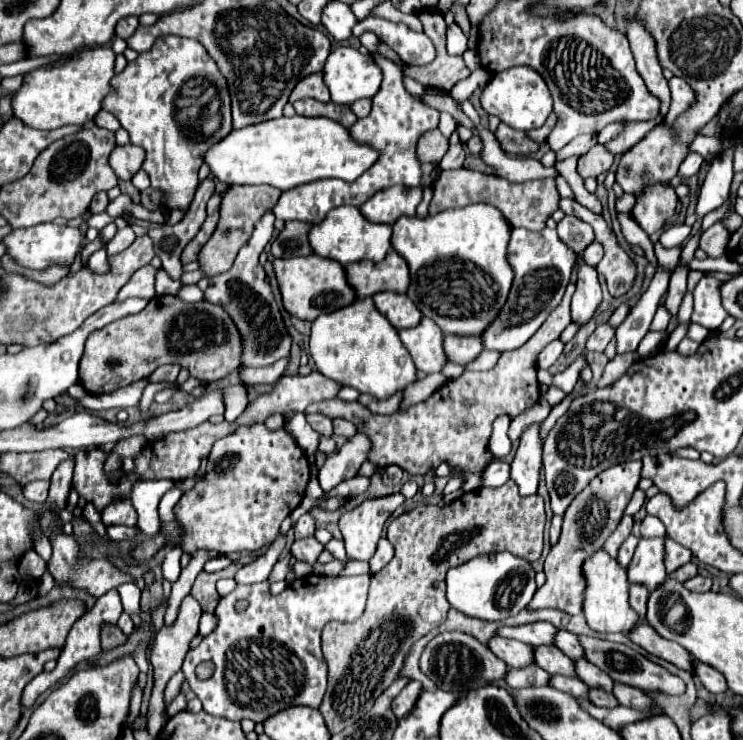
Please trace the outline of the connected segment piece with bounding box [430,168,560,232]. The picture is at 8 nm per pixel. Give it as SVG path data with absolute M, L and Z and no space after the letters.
M444 170L434 184L434 198L430 202L430 214L438 214L448 208L462 208L478 202L486 202L496 206L502 216L510 222L512 228L526 228L526 230L544 230L546 220L558 210L558 190L556 178L542 178L542 180L528 180L528 182L508 182L498 176L490 176L476 170Z

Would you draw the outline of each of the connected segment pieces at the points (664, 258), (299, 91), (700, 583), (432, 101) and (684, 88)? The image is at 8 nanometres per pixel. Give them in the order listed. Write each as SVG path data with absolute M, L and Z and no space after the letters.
M654 242L654 252L656 252L660 266L664 266L664 268L676 266L676 248L664 248L660 242Z
M322 72L310 74L310 76L302 78L302 80L296 84L296 88L294 88L292 94L290 94L290 102L302 100L302 98L316 98L316 100L320 100L320 102L330 102L330 92L326 90Z
M694 576L690 580L684 582L684 586L692 592L706 592L712 588L712 578L704 578L704 576Z
M426 94L426 96L422 96L422 100L426 104L430 104L432 108L438 108L440 112L450 112L460 124L464 124L466 128L474 130L474 122L462 112L460 104L456 104L452 96L446 96L446 94Z
M676 76L670 80L670 92L672 92L672 106L670 106L670 112L668 112L664 122L672 128L672 132L676 136L674 122L680 114L684 114L696 102L696 94L694 94L694 90L690 88L690 84L686 80L676 78Z

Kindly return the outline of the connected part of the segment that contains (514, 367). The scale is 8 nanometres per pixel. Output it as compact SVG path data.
M570 282L565 290L562 302L550 312L550 318L538 328L538 334L512 352L502 352L500 362L494 370L488 372L470 372L466 370L460 378L446 382L424 402L418 402L406 410L380 416L372 414L360 402L344 400L326 400L316 402L306 408L306 414L318 412L328 418L346 418L356 424L356 428L370 436L372 450L370 460L380 466L398 464L414 476L426 474L430 468L438 468L442 462L450 466L450 476L464 476L462 492L470 492L482 486L482 474L492 462L494 454L490 452L490 434L492 422L506 414L510 420L518 414L532 408L540 398L540 384L536 380L536 358L546 344L556 340L562 330L570 324L570 298L576 290L576 284Z

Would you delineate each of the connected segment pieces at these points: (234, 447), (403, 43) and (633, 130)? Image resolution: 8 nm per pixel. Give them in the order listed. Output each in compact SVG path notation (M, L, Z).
M264 422L238 426L228 438L214 442L204 482L186 490L174 508L184 526L184 552L208 548L232 554L270 546L282 520L302 502L308 478L308 460L290 434L268 430Z
M368 16L352 28L353 36L362 36L364 32L374 32L386 46L390 46L402 62L414 66L426 66L436 58L436 48L426 34L410 30L402 22L390 22L378 16Z
M658 118L658 120L652 120L652 122L628 122L626 130L624 130L616 140L612 140L612 142L606 144L606 146L608 146L614 154L624 154L624 152L628 152L636 142L640 142L658 122L660 122L660 118Z

